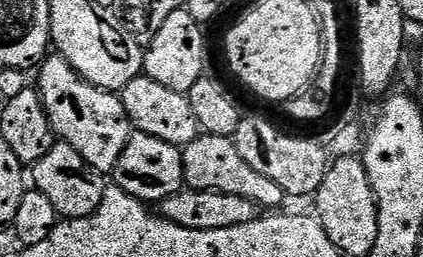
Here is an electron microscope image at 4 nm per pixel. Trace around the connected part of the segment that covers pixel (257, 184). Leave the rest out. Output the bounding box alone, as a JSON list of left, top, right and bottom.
[183,135,286,211]

